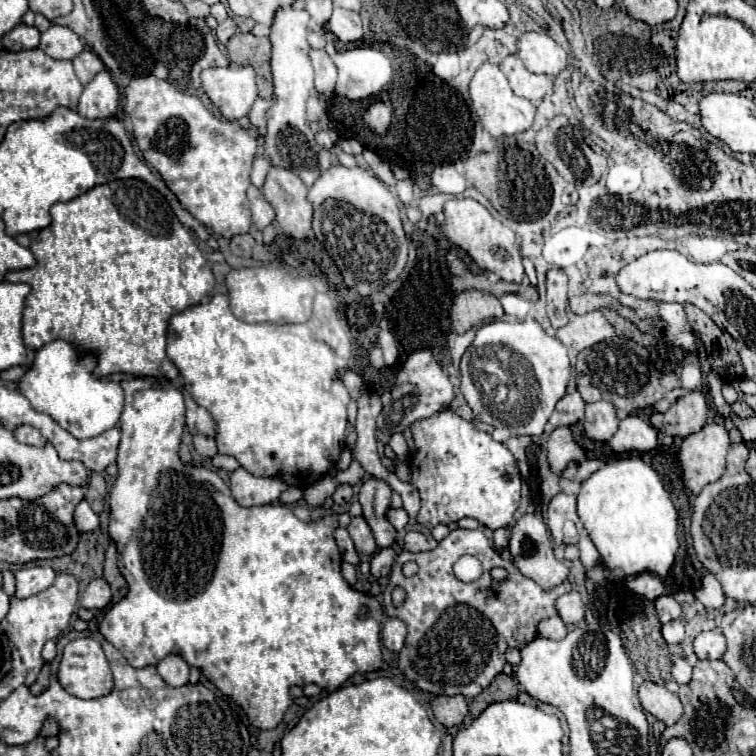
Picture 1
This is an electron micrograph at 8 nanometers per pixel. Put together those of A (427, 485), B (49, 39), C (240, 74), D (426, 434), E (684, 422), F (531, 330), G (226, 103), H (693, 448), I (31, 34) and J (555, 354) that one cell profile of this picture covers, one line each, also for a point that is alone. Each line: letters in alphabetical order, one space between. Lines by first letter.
A D
B
C G
E
F J
H
I

